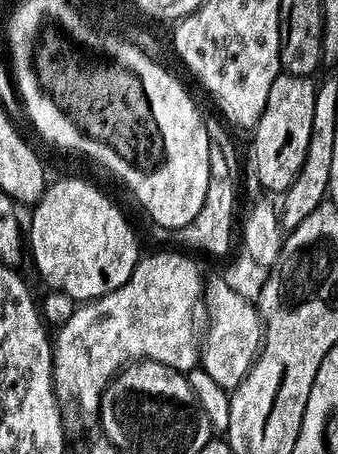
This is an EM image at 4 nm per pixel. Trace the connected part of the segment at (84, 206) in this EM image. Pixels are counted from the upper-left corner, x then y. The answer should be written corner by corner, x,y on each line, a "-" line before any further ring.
81,178
50,181
32,210
29,222
27,218
27,250
31,258
33,254
33,262
49,290
58,290
84,304
122,286
137,267
137,238
133,235
128,220
121,215
120,208
91,183
84,182

